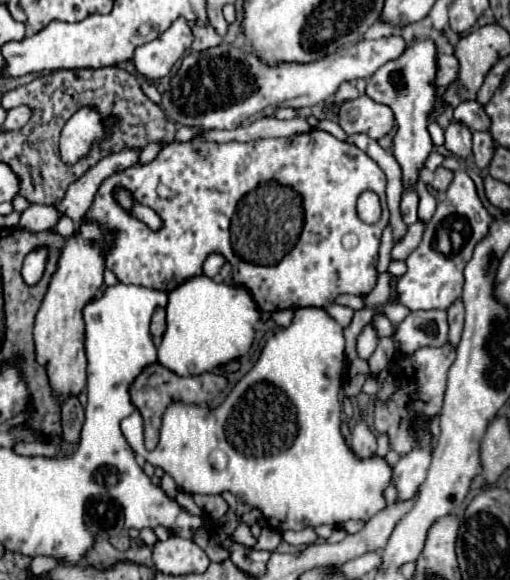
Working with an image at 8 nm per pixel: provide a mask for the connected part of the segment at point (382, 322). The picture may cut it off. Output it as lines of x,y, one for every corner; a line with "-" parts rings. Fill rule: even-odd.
377,314
377,316
373,316
373,324
371,324
371,326
375,328
375,332
377,332
379,338
383,338
383,336
391,336
391,334
393,334
393,326
391,326
391,322
389,322
389,318
387,318
385,314

